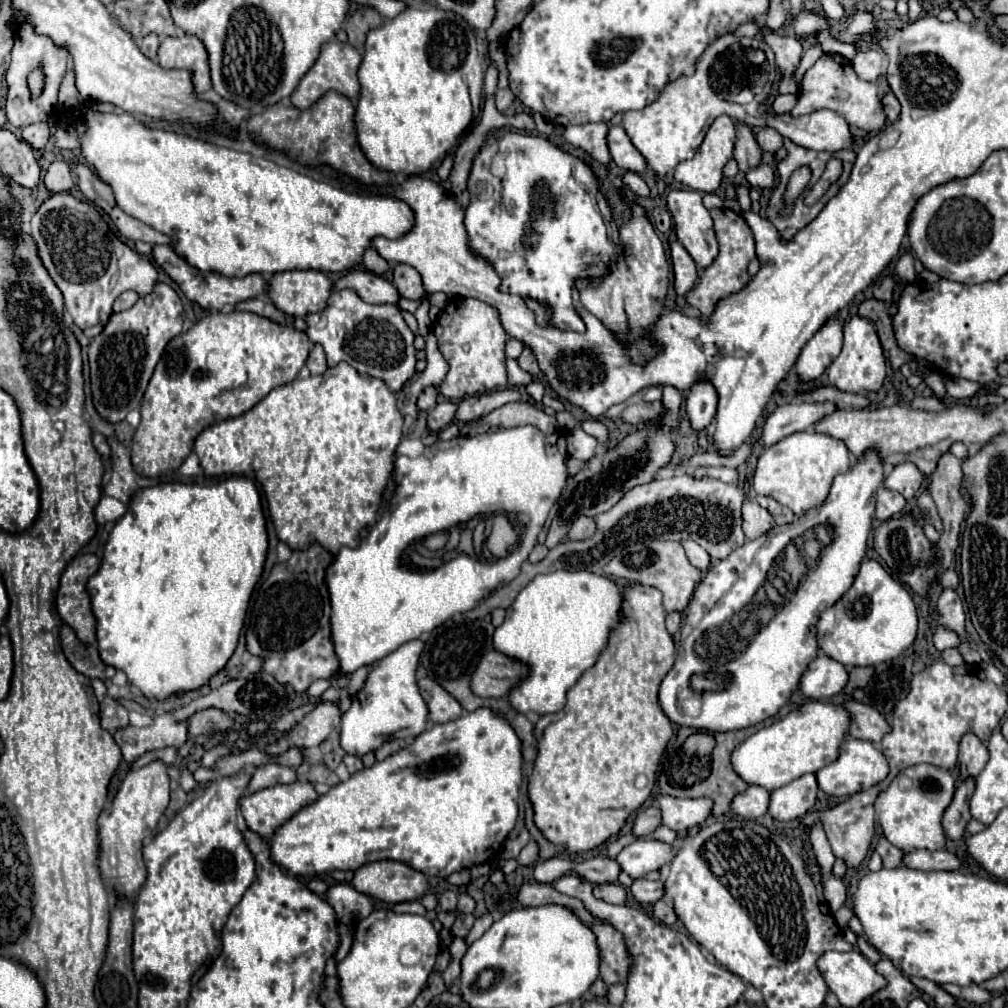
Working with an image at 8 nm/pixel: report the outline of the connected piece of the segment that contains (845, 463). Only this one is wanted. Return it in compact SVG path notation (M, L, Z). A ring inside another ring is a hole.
M800 431L784 437L760 455L752 481L758 495L774 497L800 517L808 509L824 503L832 479L838 473L846 473L850 467L850 451L844 441L814 431Z

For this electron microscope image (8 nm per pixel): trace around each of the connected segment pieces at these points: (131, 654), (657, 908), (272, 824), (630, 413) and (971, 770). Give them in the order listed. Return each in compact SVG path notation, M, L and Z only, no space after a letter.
M228 477L216 485L204 487L204 485L184 485L184 483L166 483L142 489L134 495L132 503L128 505L128 511L122 519L116 521L114 529L110 531L108 543L104 547L102 565L96 575L88 581L88 593L92 597L92 611L96 617L98 627L98 651L106 665L112 665L126 673L128 681L138 687L148 699L166 699L172 695L196 691L198 687L206 685L218 671L226 667L232 653L236 651L240 631L244 627L244 617L248 609L250 595L254 591L254 585L258 583L264 561L268 553L268 535L266 535L266 519L261 505L260 492L254 483L246 477Z
M660 899L660 901L654 903L654 917L656 917L658 921L662 921L664 925L674 925L676 919L678 919L672 903L668 903L668 901L664 901L664 899Z
M296 781L290 785L274 785L254 795L246 795L240 799L240 805L248 829L264 839L270 839L278 827L282 827L292 815L316 799L318 793L310 783Z
M640 401L636 405L628 405L622 413L622 417L632 423L632 425L638 425L638 423L644 423L644 421L650 421L650 419L656 419L664 413L664 405L662 401L654 401L654 403L646 403L646 401Z
M964 733L962 741L960 741L958 763L960 763L962 779L978 777L978 773L988 763L988 747L986 747L986 743L980 737L976 737L974 733Z

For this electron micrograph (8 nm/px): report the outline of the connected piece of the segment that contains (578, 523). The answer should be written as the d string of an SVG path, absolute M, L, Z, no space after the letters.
M582 515L582 517L578 517L578 519L572 523L568 537L570 537L570 539L574 539L574 541L590 539L590 537L594 535L594 531L596 531L596 521L594 521L592 517Z

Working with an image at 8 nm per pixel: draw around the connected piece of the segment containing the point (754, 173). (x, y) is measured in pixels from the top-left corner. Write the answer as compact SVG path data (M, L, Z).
M758 165L756 169L752 169L752 171L746 173L746 179L748 179L748 183L754 189L772 189L776 175L774 175L774 169L772 167Z

